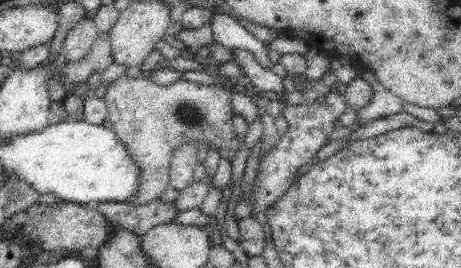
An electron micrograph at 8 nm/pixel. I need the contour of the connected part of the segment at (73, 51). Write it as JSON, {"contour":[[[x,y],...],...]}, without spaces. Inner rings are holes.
{"contour":[[[82,19],[66,34],[61,52],[64,52],[67,61],[80,60],[90,52],[98,36],[95,22]]]}

